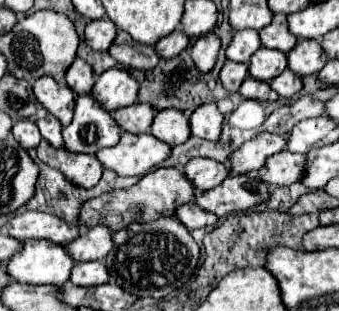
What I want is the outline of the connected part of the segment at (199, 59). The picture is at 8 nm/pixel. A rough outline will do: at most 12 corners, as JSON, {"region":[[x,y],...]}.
{"region":[[214,32],[192,46],[192,60],[202,72],[212,70],[220,50]]}

